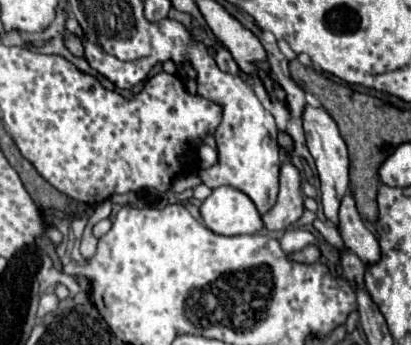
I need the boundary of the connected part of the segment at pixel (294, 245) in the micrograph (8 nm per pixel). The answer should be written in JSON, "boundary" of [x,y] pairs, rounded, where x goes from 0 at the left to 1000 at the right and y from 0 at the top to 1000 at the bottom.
{"boundary":[[[713,661],[713,667],[698,667],[693,684],[684,690],[684,719],[698,730],[698,736],[713,736],[713,730],[727,730],[732,719],[742,719],[747,707],[762,707],[766,690],[757,672],[737,667],[737,661]]]}

